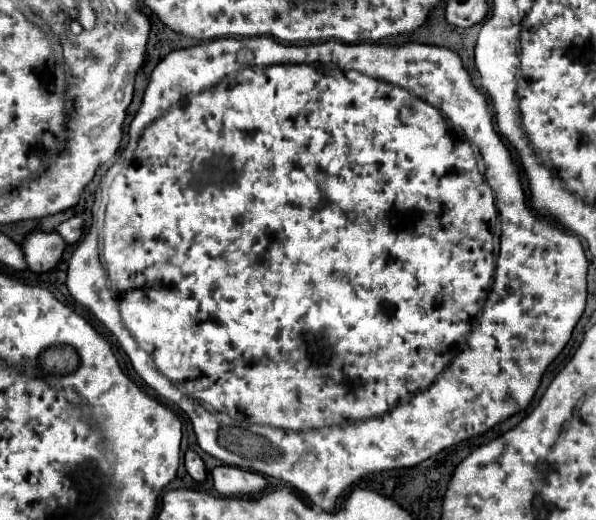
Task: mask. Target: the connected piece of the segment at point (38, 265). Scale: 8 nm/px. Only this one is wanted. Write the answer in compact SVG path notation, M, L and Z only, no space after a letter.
M32 231L24 237L20 247L22 247L24 259L28 263L28 269L34 273L44 273L44 271L50 271L52 267L56 267L66 243L60 237L60 233L56 233L56 231L50 231L50 233Z

